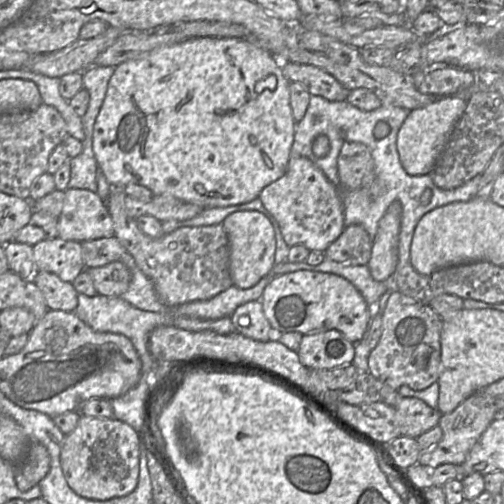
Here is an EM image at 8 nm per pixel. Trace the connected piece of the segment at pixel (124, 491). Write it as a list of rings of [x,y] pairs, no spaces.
[[[81,415],[76,428],[65,435],[60,453],[61,468],[71,489],[90,500],[123,497],[135,490],[139,477],[140,434],[116,418]]]

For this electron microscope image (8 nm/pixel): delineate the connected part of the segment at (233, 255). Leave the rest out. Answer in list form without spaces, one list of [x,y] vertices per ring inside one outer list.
[[[256,210],[233,212],[222,225],[229,239],[229,270],[233,285],[241,289],[251,288],[275,266],[275,229],[270,220]]]

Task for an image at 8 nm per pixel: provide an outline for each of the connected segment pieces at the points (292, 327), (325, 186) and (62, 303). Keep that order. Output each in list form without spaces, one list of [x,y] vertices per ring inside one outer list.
[[[298,270],[274,277],[265,287],[261,302],[263,311],[275,333],[338,330],[349,342],[358,344],[370,322],[370,308],[347,279],[319,271]]]
[[[293,148],[285,174],[265,186],[259,199],[277,220],[289,247],[302,244],[310,251],[325,252],[346,227],[344,206],[337,188],[310,159],[293,154]]]
[[[37,270],[33,280],[44,294],[49,310],[75,312],[79,293],[72,282],[44,270]]]

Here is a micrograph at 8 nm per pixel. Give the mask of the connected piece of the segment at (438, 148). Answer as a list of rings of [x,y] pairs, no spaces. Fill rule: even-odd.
[[[443,96],[418,109],[411,110],[397,136],[397,151],[403,169],[411,176],[431,174],[444,150],[455,124],[467,107],[467,99]]]

